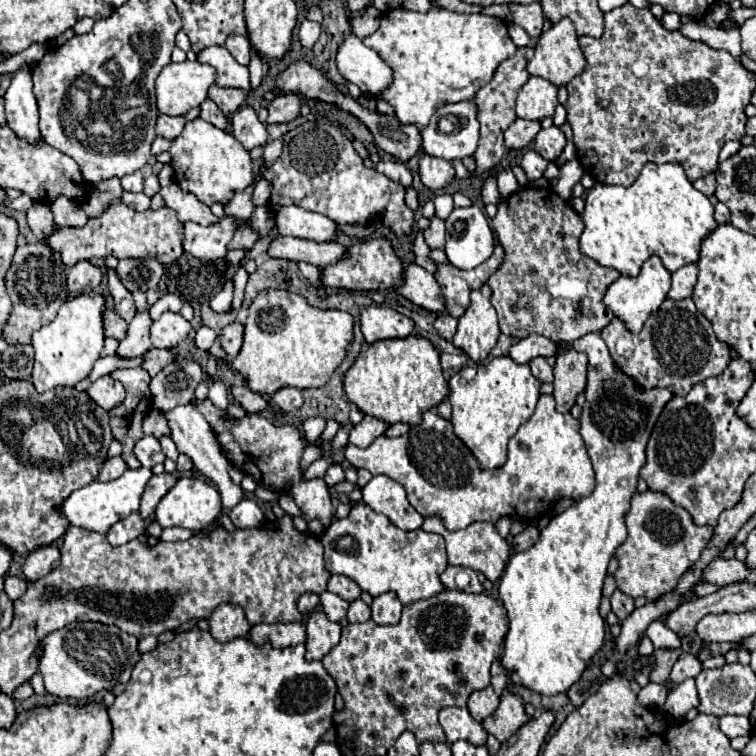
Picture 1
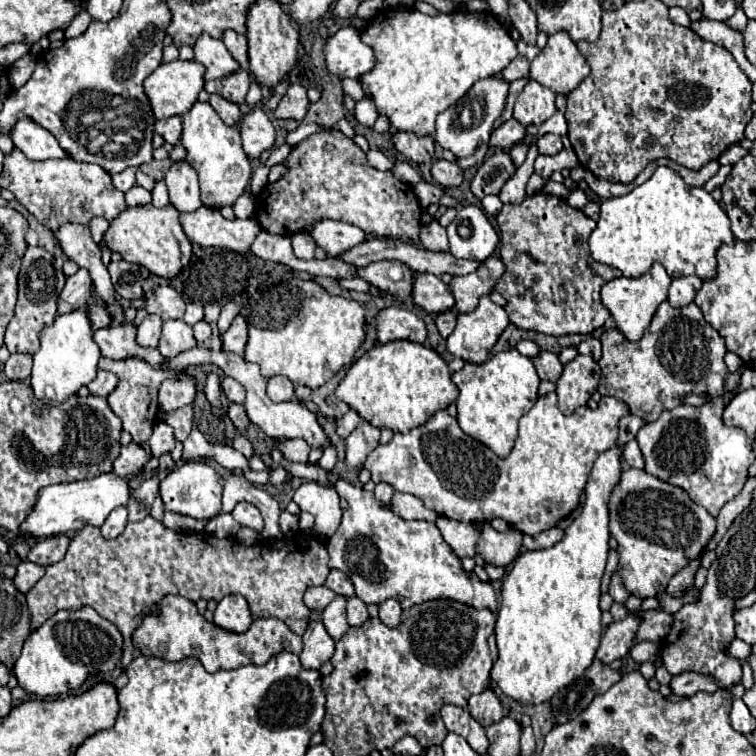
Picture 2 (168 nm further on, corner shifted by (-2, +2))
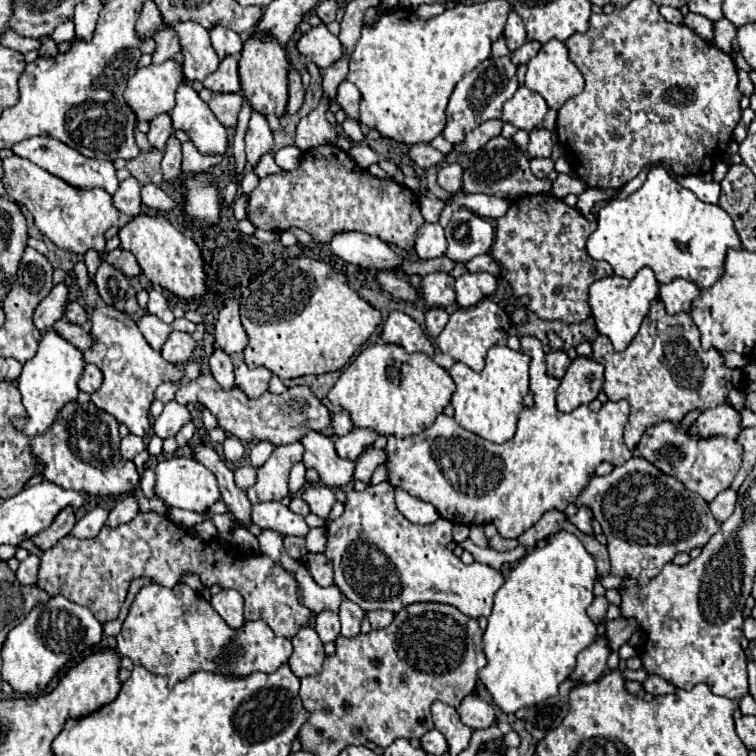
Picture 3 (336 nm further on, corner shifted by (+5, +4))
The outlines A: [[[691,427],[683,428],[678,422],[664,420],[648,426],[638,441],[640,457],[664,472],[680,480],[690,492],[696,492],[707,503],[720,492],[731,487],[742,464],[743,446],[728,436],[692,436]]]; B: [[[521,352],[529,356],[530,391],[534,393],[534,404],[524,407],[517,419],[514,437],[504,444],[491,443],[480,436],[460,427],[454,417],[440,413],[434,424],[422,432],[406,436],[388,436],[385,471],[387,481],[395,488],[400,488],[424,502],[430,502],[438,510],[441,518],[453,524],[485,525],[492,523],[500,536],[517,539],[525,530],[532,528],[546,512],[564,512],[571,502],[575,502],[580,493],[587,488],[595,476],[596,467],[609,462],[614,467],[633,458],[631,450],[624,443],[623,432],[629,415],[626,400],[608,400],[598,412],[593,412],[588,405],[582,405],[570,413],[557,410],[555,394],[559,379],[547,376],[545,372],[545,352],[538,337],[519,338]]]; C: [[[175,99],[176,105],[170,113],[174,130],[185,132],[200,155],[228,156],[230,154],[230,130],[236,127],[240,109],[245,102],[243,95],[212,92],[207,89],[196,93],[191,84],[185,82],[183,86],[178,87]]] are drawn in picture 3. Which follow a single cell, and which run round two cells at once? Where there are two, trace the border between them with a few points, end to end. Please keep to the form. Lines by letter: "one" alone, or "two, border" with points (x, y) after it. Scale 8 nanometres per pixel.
A: one
B: one
C: two, border (199, 93), (199, 97), (209, 107), (213, 115), (229, 130)

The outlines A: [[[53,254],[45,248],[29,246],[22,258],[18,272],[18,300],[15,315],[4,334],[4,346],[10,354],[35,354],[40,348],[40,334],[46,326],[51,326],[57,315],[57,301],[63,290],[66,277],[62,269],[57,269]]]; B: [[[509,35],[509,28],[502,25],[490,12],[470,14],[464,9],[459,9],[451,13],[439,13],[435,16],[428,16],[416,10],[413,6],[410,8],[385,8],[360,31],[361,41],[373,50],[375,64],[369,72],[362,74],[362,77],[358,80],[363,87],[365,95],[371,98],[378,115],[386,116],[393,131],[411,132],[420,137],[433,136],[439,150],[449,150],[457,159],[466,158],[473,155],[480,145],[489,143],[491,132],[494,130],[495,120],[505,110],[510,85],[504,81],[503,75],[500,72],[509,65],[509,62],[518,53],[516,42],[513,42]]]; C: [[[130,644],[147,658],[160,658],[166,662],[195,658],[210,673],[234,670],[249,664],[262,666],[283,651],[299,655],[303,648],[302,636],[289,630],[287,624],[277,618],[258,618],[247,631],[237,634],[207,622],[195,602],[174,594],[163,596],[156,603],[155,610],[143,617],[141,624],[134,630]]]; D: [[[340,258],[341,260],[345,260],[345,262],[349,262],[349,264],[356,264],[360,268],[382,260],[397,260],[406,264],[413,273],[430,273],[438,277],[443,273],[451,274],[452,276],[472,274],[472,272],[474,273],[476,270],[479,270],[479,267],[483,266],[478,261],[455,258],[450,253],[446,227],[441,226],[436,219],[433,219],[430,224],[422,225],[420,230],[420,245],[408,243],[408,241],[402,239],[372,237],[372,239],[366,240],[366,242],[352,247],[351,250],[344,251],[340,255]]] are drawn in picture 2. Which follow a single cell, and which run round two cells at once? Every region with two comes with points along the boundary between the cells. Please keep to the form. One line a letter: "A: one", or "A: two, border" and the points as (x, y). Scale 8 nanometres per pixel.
A: one
B: two, border (499, 74), (495, 73), (480, 78), (449, 107), (441, 111), (436, 116), (433, 135)
C: one
D: two, border (419, 246), (430, 251), (449, 252)

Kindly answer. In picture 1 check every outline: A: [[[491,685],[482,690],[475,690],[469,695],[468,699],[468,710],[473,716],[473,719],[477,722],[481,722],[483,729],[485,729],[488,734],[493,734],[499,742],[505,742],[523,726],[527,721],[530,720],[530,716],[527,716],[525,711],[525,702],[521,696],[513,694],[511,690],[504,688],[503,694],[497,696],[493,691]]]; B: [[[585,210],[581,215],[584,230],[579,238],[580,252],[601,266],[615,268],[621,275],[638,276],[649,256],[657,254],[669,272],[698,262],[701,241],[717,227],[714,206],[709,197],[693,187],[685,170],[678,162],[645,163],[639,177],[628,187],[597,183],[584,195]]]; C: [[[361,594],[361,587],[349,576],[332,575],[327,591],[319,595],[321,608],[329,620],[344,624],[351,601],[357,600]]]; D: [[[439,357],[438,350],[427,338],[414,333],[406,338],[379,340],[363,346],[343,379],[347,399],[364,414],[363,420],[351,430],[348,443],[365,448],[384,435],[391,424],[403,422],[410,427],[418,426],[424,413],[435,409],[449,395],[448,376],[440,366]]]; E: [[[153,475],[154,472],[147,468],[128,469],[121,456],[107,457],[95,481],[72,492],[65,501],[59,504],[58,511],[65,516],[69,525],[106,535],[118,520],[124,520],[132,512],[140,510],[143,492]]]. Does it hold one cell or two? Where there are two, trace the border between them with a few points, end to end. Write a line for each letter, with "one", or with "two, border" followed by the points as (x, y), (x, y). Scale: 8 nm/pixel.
A: two, border (500, 697), (496, 709), (482, 723)
B: one
C: two, border (327, 591), (333, 591), (350, 602)
D: two, border (364, 415), (373, 415), (389, 425)
E: two, border (128, 469), (119, 477), (109, 481), (96, 480)

